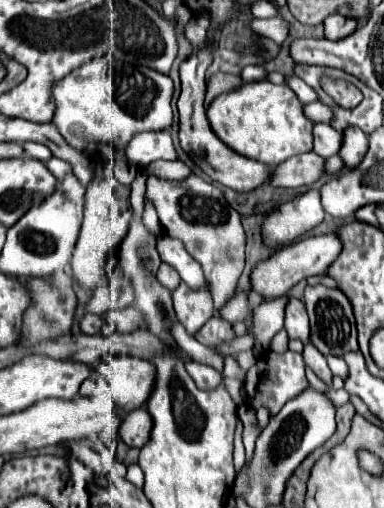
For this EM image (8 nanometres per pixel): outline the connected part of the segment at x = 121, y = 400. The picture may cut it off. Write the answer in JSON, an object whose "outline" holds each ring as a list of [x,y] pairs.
{"outline":[[[109,352],[99,364],[99,374],[107,380],[115,404],[127,412],[141,408],[147,402],[151,388],[155,384],[155,366],[151,362],[147,362],[143,358],[135,358],[135,356],[117,356],[117,354]]]}

